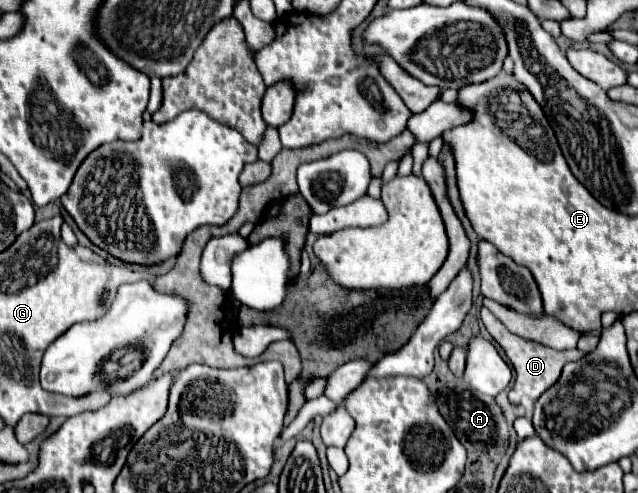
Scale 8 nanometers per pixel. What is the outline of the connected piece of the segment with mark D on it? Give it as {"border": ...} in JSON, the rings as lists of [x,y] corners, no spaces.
{"border":[[[485,306],[481,308],[481,320],[483,320],[485,328],[489,330],[489,334],[491,334],[491,336],[497,340],[497,344],[505,350],[507,358],[511,360],[511,364],[513,364],[513,368],[515,368],[515,384],[513,384],[513,388],[509,390],[509,400],[515,405],[524,407],[527,411],[526,416],[528,417],[531,417],[533,414],[533,404],[537,401],[537,398],[557,382],[557,378],[561,376],[563,366],[565,366],[567,362],[571,362],[571,360],[581,360],[583,356],[587,356],[587,354],[583,354],[583,352],[577,350],[577,348],[575,348],[575,350],[553,350],[553,348],[543,346],[543,344],[539,344],[539,342],[519,338],[517,334],[511,334],[511,332],[501,324],[501,320],[495,318],[495,316],[491,314],[491,310],[485,308]]]}

